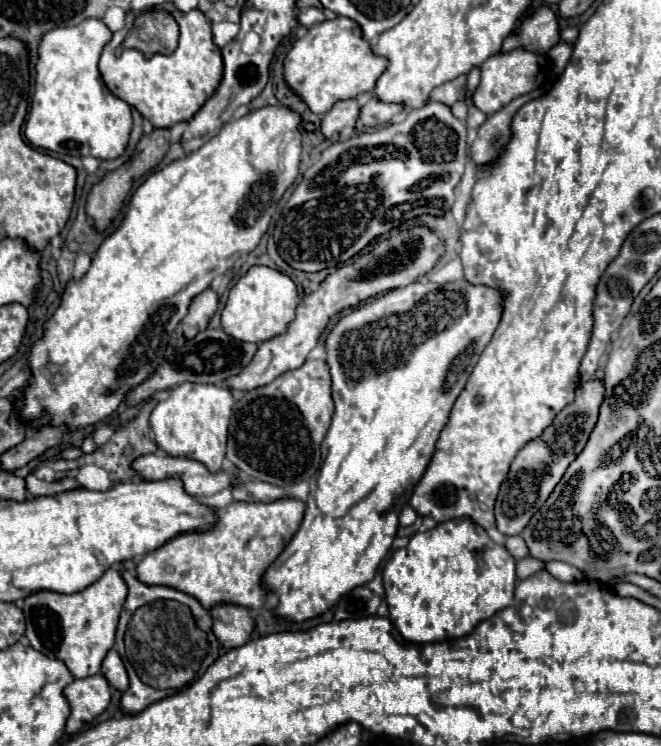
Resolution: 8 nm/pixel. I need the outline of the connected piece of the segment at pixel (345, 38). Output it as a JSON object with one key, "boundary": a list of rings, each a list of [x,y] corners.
{"boundary":[[[338,16],[324,20],[308,30],[308,34],[292,44],[284,58],[284,82],[300,96],[310,112],[326,114],[334,102],[356,98],[362,92],[370,92],[386,70],[386,60],[372,54],[366,40],[362,40],[358,24],[350,18]]]}

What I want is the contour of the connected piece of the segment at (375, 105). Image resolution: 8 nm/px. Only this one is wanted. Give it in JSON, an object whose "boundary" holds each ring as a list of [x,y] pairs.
{"boundary":[[[370,98],[362,108],[360,108],[360,122],[368,128],[376,128],[380,124],[388,124],[402,108],[398,104],[382,104],[380,100]]]}

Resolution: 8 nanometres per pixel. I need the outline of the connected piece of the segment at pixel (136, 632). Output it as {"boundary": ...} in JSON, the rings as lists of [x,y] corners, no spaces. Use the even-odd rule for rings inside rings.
{"boundary":[[[122,572],[122,578],[130,592],[122,606],[116,638],[124,638],[124,666],[130,676],[130,686],[120,698],[120,712],[140,714],[150,704],[168,698],[184,686],[196,682],[218,658],[218,640],[212,634],[209,612],[192,596],[180,594],[178,590],[166,586],[148,586],[128,572]],[[170,600],[178,602],[176,614],[172,610],[160,612],[164,608],[158,604],[170,604]],[[134,612],[146,616],[132,616]]]}

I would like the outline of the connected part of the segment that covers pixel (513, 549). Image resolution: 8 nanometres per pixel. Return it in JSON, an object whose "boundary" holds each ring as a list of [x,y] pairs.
{"boundary":[[[508,536],[508,538],[506,538],[506,550],[508,550],[516,560],[528,556],[528,548],[526,548],[526,542],[524,542],[522,536]]]}

